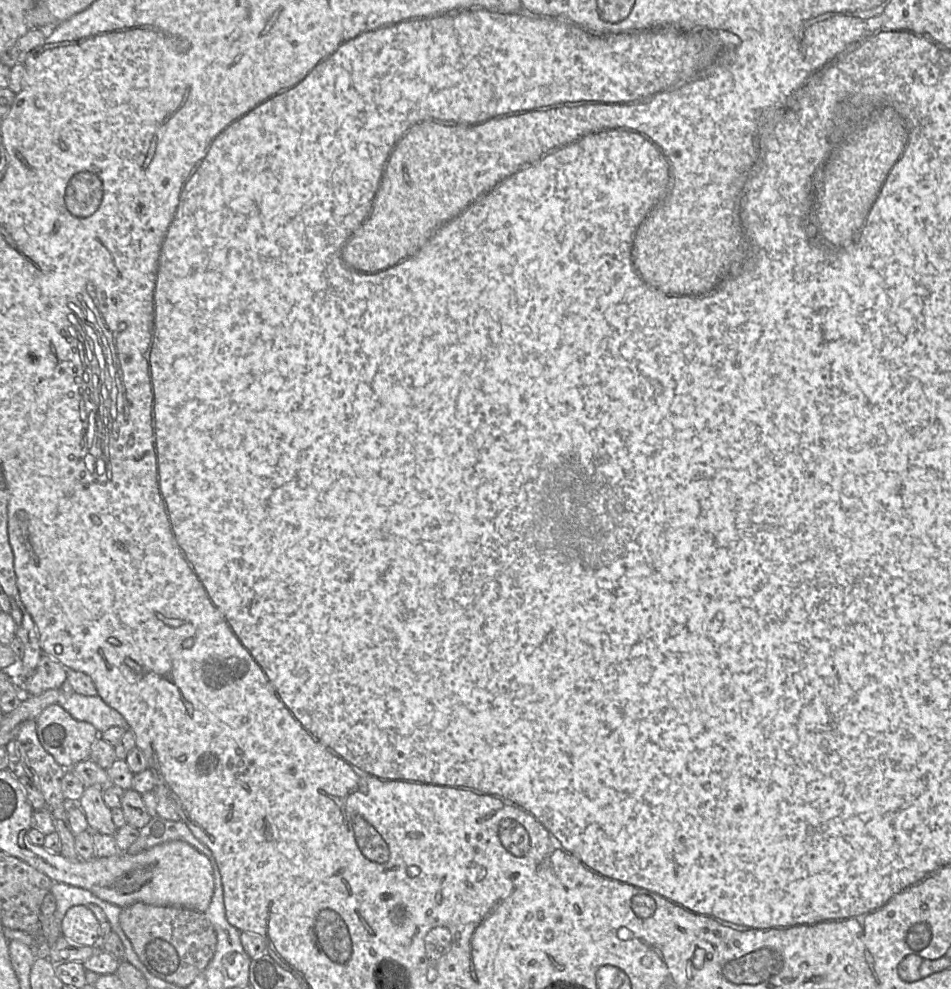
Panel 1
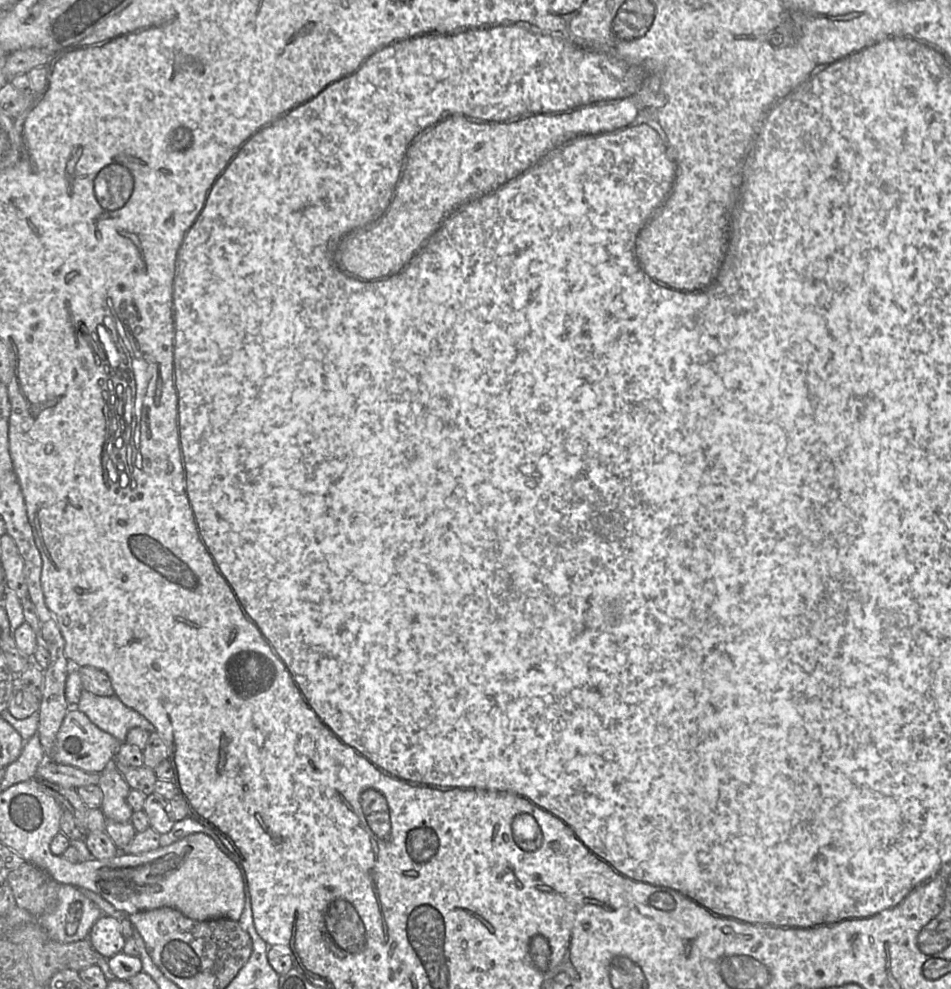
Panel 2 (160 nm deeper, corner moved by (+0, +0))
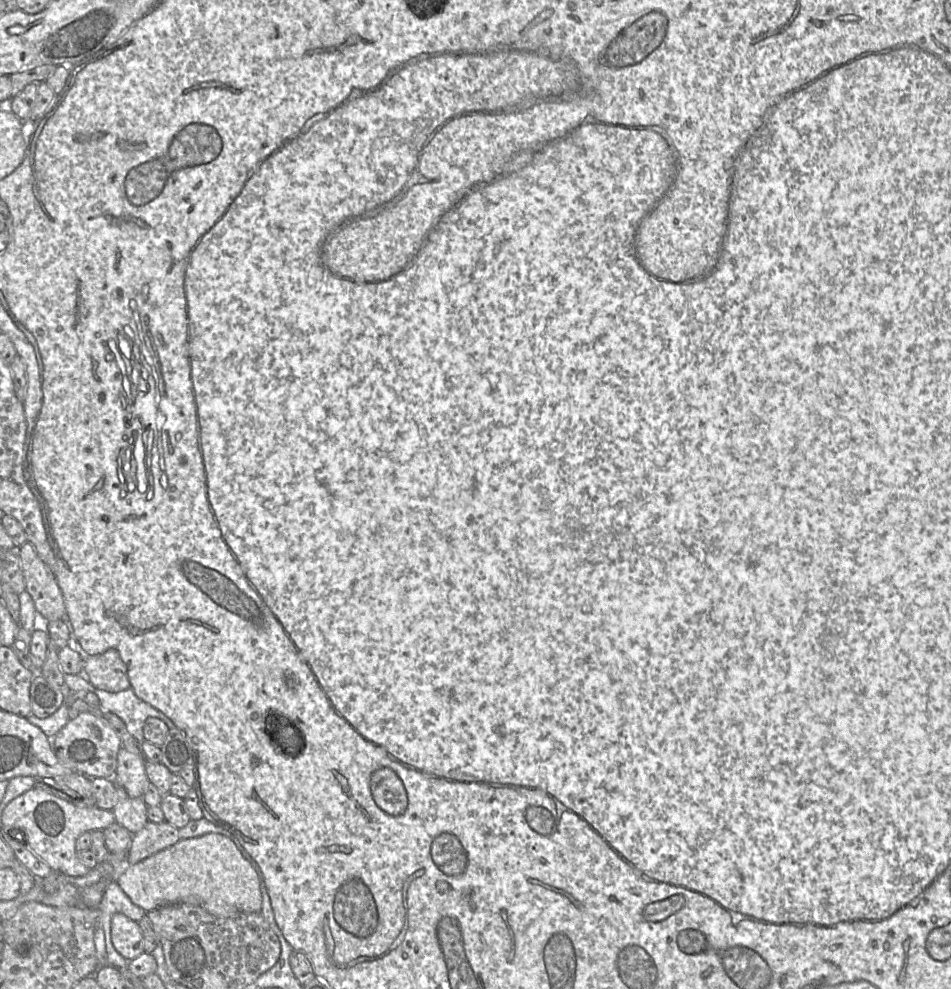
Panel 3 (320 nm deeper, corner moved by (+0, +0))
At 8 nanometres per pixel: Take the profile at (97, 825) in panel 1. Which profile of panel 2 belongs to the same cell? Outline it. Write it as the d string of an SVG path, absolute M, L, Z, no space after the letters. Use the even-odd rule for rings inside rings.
M116 761L110 763L100 774L99 787L103 793L100 806L107 820L128 822L133 810L127 802L130 786L125 780Z

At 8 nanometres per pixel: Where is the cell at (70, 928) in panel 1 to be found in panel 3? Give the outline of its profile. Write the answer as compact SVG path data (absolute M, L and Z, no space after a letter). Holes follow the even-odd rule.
M123 914L111 920L111 941L115 950L124 958L133 960L144 951L144 935L139 924Z

